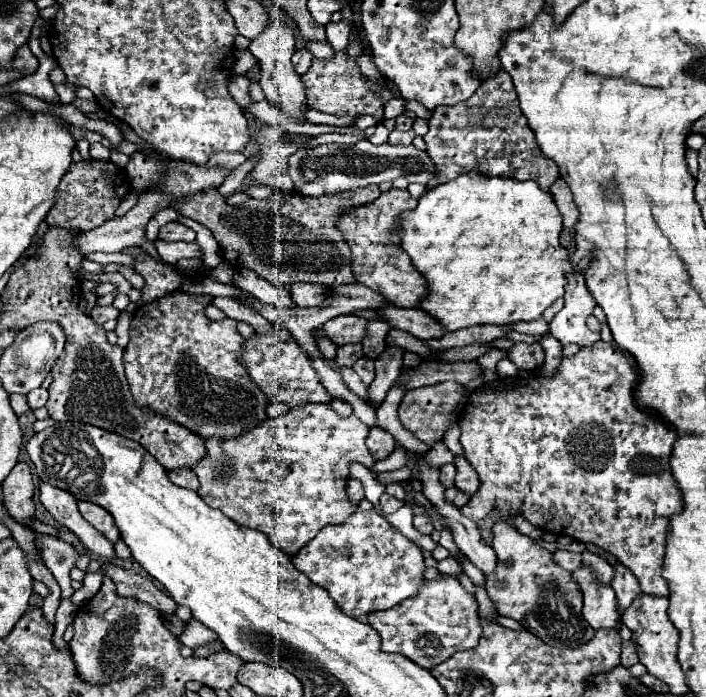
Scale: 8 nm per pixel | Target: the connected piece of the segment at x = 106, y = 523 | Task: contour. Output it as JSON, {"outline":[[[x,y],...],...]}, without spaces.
{"outline":[[[78,501],[78,511],[106,539],[110,539],[110,541],[118,541],[120,539],[118,527],[114,527],[114,517],[108,511],[104,511],[102,507],[98,507],[96,503],[90,503],[90,501]]]}

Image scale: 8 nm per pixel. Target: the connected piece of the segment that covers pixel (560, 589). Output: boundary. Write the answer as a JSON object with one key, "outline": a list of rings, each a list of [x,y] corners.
{"outline":[[[508,521],[496,523],[492,533],[492,547],[498,563],[496,569],[486,575],[486,591],[498,615],[516,619],[544,643],[554,647],[580,647],[590,641],[594,629],[582,617],[582,595],[578,585],[570,579],[570,571],[558,567],[546,549],[530,537],[520,535]]]}

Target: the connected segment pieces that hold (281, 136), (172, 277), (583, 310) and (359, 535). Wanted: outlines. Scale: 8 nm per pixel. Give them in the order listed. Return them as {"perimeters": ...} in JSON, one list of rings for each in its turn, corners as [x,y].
{"perimeters":[[[[266,123],[258,127],[254,141],[260,147],[260,161],[250,173],[258,183],[270,185],[272,189],[284,193],[292,191],[292,179],[288,175],[288,157],[306,147],[292,139],[294,135],[284,131],[282,127]]],[[[146,253],[136,257],[134,269],[136,269],[136,273],[140,273],[144,277],[144,289],[142,289],[142,297],[140,297],[138,305],[144,305],[148,301],[154,301],[168,293],[178,291],[178,287],[182,283],[182,277],[174,267],[158,263]]],[[[577,273],[566,275],[568,285],[564,293],[564,309],[550,323],[550,333],[562,343],[576,343],[580,347],[590,347],[600,341],[600,333],[592,333],[586,327],[586,319],[594,311],[596,303],[587,290],[584,276]]],[[[356,511],[342,525],[324,527],[292,563],[312,583],[326,589],[336,605],[350,617],[366,621],[370,611],[390,609],[418,591],[424,581],[422,549],[396,531],[376,511]]]]}

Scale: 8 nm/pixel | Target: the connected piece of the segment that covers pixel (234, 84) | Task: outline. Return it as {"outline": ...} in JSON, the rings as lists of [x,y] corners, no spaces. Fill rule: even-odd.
{"outline":[[[232,75],[232,77],[230,77],[228,89],[230,89],[234,101],[236,101],[240,107],[250,107],[250,105],[254,103],[252,97],[250,97],[250,93],[248,93],[248,87],[250,87],[250,81],[248,81],[246,77],[242,77],[242,75]]]}

